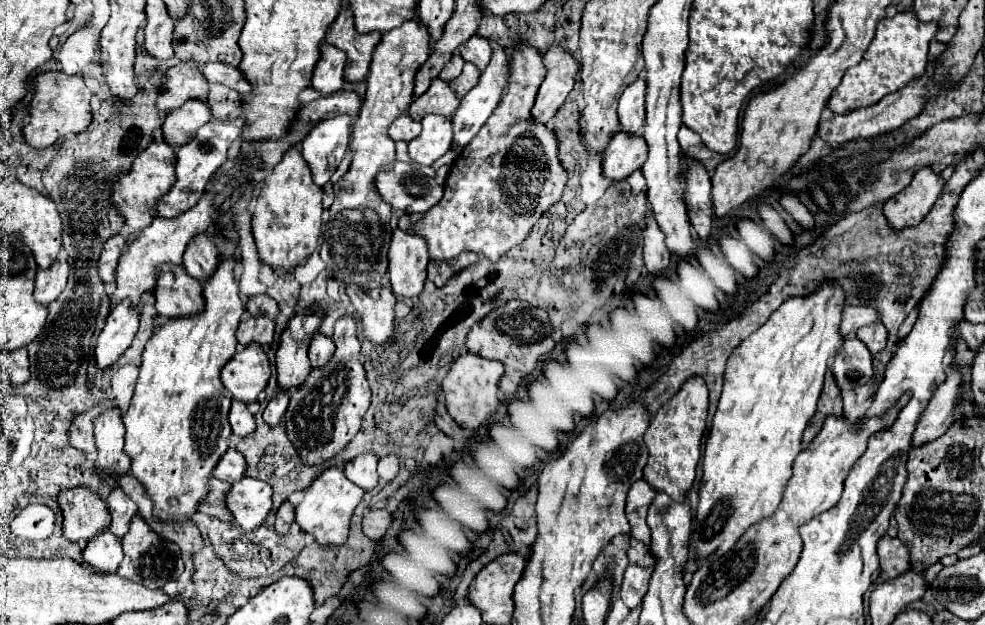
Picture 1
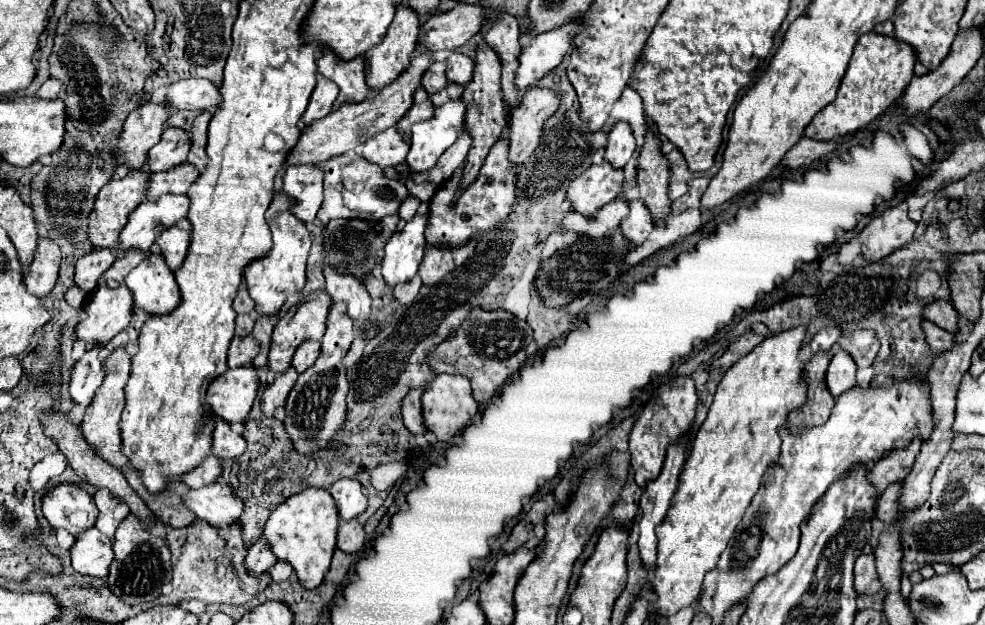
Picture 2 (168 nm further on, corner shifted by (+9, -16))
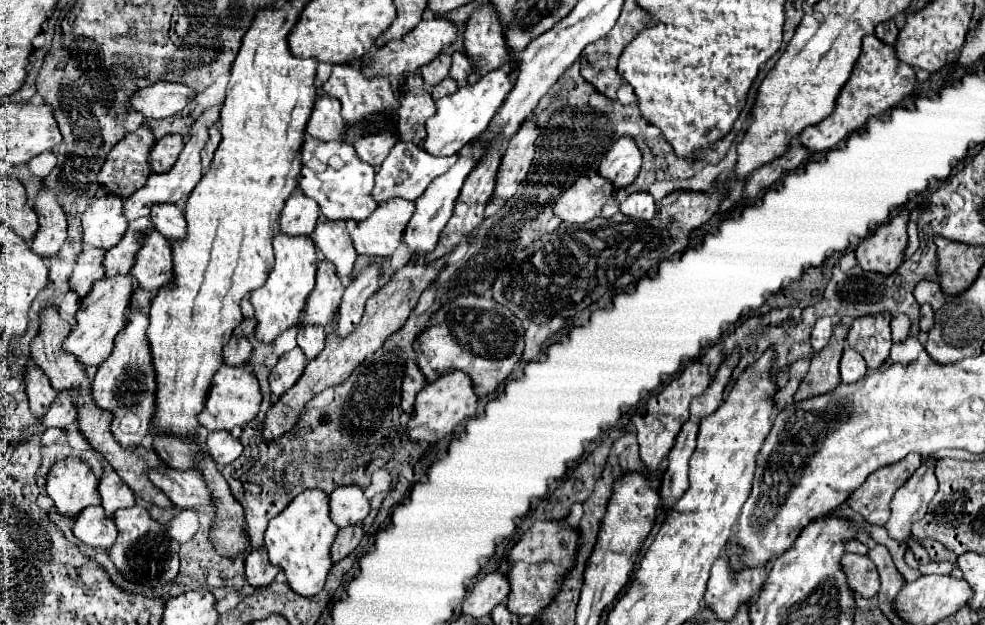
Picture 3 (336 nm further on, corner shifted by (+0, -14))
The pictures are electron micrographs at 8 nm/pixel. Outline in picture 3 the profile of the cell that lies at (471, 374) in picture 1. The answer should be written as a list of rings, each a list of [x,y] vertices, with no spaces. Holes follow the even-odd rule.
[[[461,370],[457,372],[449,372],[441,378],[437,378],[435,382],[427,384],[421,394],[417,394],[415,400],[415,414],[411,418],[411,422],[407,424],[407,434],[413,442],[437,442],[443,436],[451,434],[463,420],[469,420],[475,416],[477,412],[477,394],[473,390],[473,382],[469,380],[467,374],[463,374]]]

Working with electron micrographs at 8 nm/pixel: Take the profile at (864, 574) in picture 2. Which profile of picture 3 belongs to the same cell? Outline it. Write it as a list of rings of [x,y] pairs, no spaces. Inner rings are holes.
[[[847,554],[845,562],[841,564],[845,566],[849,586],[855,594],[861,594],[863,598],[871,598],[879,592],[879,574],[869,556]]]

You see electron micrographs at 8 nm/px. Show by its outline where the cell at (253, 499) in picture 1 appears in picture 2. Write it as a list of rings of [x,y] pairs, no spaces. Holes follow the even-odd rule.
[[[214,482],[198,490],[184,494],[184,506],[190,508],[198,520],[206,520],[212,526],[228,526],[242,514],[242,500],[224,482]]]

